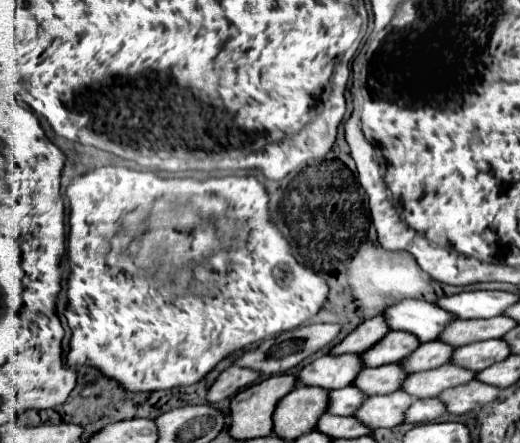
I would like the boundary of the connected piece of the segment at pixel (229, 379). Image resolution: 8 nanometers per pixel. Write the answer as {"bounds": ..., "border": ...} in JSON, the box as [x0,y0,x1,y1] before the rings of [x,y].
{"bounds":[208,367,260,403],"border":[[[230,367],[210,387],[208,401],[218,403],[222,399],[230,399],[232,395],[240,393],[242,389],[246,389],[248,385],[252,385],[256,381],[260,381],[260,371],[246,369],[246,367]]]}

